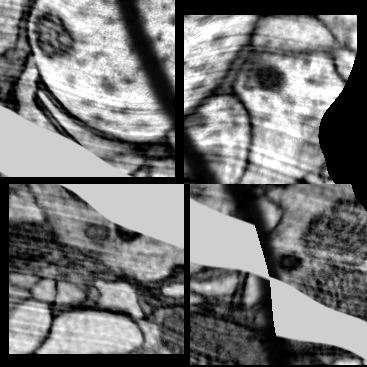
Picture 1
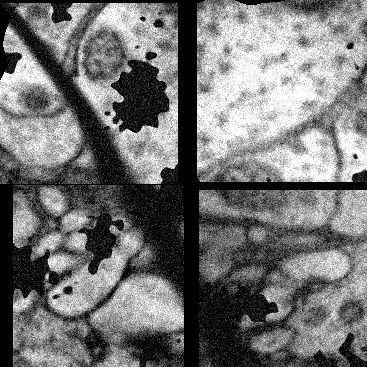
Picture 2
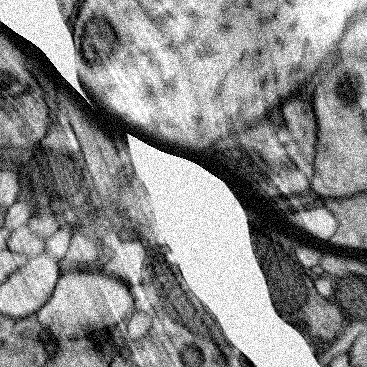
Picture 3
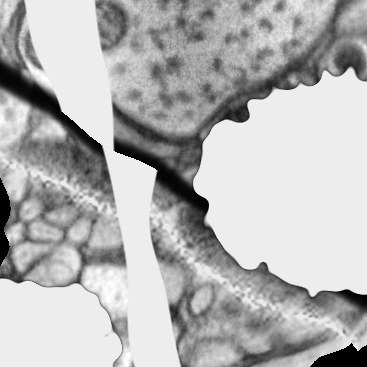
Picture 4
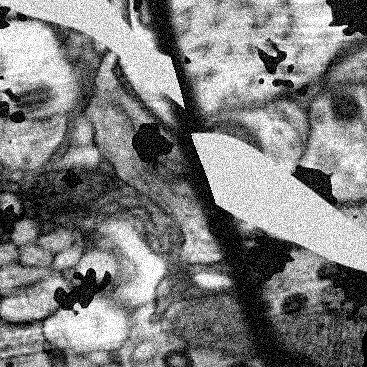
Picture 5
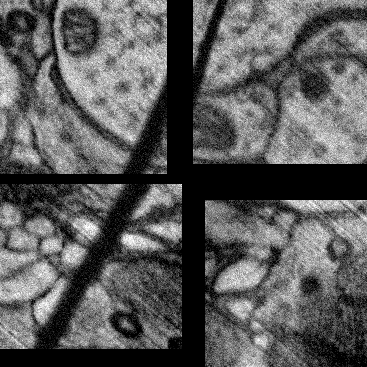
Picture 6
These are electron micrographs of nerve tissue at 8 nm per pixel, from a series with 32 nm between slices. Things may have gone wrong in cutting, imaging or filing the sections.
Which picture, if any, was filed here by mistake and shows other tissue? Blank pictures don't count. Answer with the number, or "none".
none

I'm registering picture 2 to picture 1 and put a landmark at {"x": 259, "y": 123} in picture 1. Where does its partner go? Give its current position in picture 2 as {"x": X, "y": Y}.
{"x": 347, "y": 167}

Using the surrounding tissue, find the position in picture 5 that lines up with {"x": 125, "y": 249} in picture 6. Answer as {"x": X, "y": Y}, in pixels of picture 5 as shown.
{"x": 198, "y": 289}

